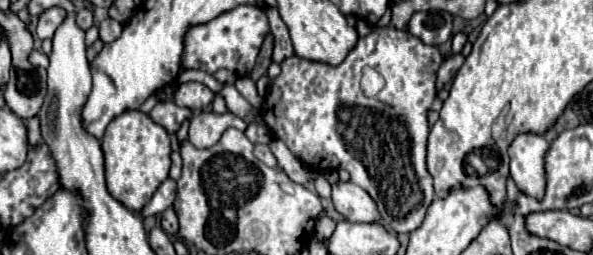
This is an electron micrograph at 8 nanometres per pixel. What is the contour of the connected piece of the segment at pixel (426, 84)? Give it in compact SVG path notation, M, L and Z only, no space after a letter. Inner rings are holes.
M391 25L375 27L367 37L359 39L357 47L337 67L299 57L285 59L281 63L281 75L273 81L271 93L265 97L265 123L269 125L271 135L281 139L309 171L349 171L351 183L363 187L373 201L377 201L383 223L397 233L411 233L421 225L425 211L435 197L433 179L425 167L425 147L429 135L427 111L435 99L435 75L441 63L443 57L439 49L425 45L413 33ZM365 65L371 65L385 77L385 87L377 97L367 97L361 91L359 81Z

